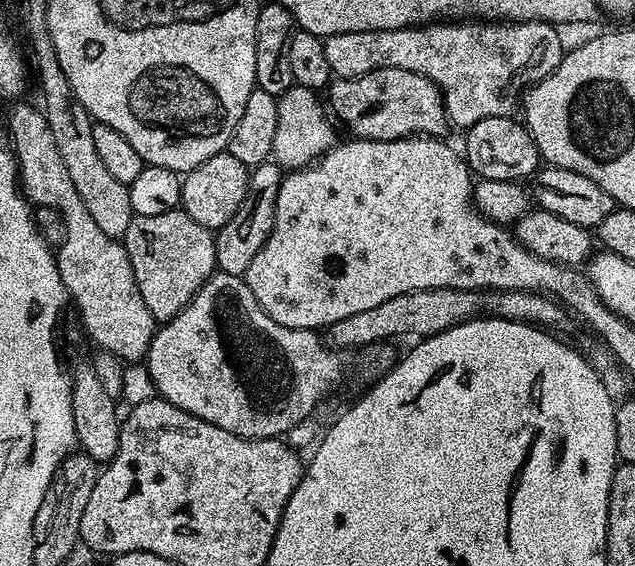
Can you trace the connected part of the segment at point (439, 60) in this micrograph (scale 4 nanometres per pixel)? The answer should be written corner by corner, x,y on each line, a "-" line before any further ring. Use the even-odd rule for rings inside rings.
532,19
526,23
520,21
434,21
432,23
422,23
416,27
404,27
394,31
364,31
363,33
339,33
331,35
325,39
325,48
327,49
327,65
331,65
334,76
339,79
350,79
359,77
363,73
371,73
375,69
390,67
391,69
411,69
411,73
419,73
427,77
441,91
441,96
445,102
445,112
449,118
450,124
454,128
468,129
475,125
475,121
483,121
483,117
503,117
504,115
512,116
514,114
513,106
518,106
523,92
532,87
541,79
546,79
549,74
559,65
563,54
561,47
561,35
556,26
551,23
543,23
539,19

